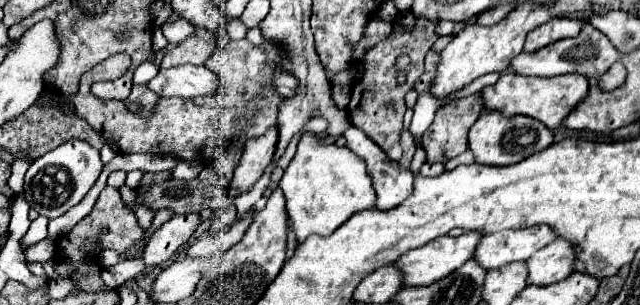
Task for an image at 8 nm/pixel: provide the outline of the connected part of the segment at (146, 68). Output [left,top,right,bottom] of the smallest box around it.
[133,56,159,84]

